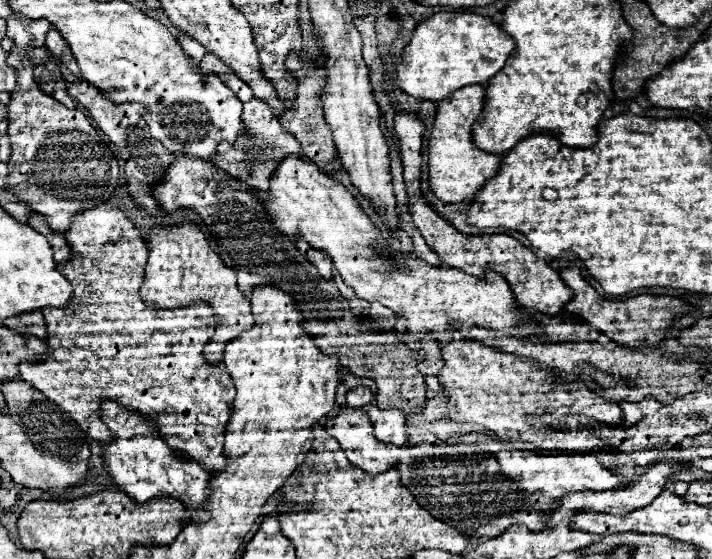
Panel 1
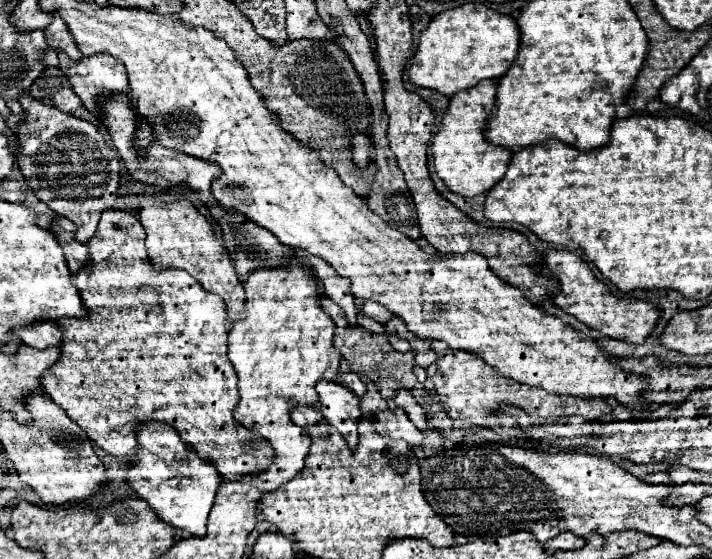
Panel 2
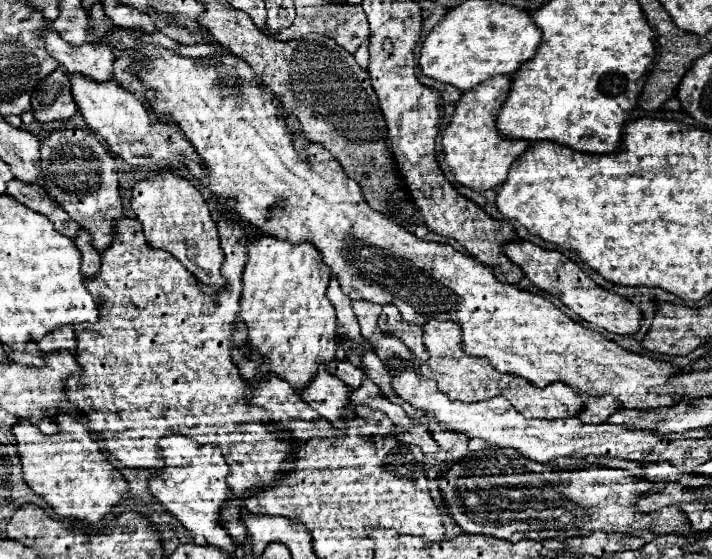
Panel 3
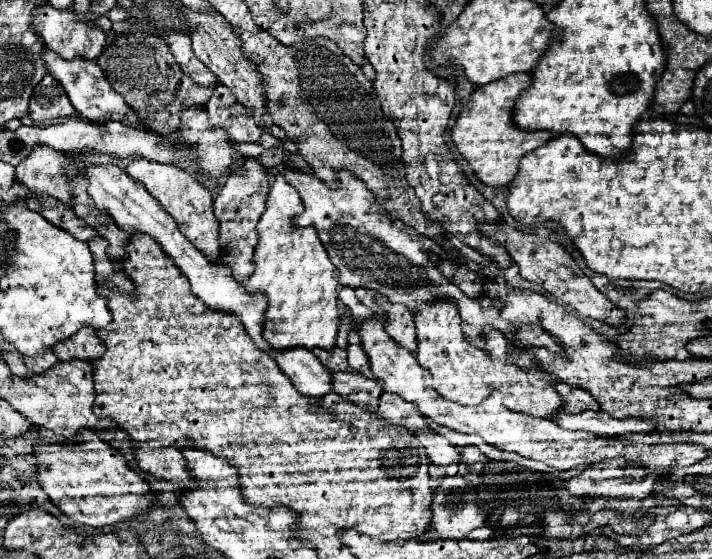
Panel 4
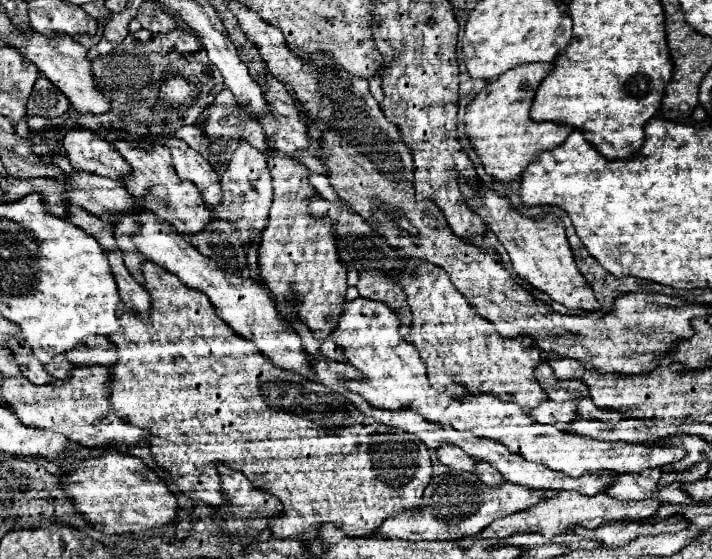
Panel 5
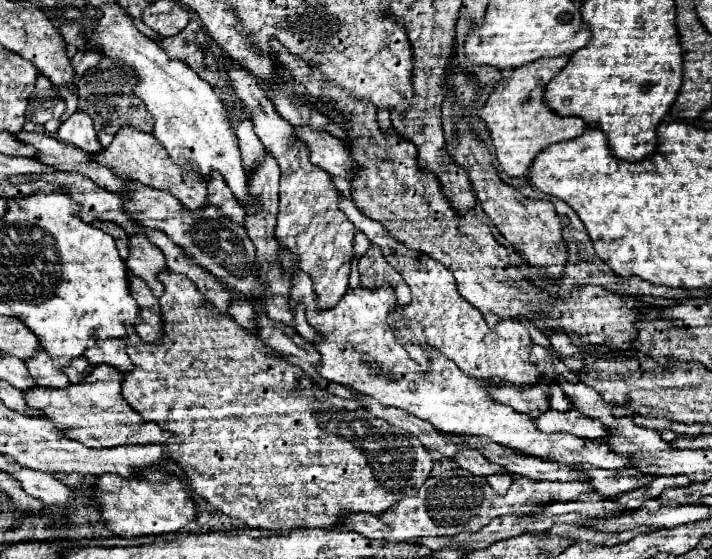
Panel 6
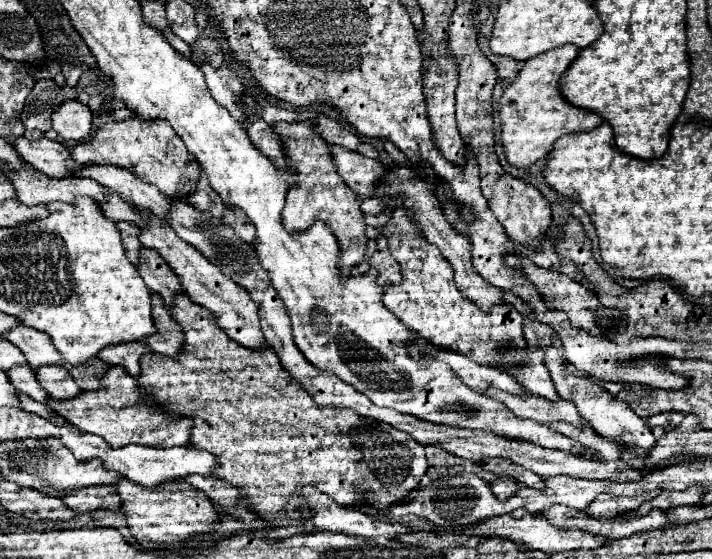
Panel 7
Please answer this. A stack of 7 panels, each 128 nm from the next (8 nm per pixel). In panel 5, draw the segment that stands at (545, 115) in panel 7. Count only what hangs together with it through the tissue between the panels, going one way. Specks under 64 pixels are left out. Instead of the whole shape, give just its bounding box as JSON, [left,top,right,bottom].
[466,64,572,182]

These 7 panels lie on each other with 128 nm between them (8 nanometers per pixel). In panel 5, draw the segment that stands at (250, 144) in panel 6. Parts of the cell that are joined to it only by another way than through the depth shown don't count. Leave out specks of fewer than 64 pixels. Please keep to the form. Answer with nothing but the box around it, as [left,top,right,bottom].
[216,142,272,244]

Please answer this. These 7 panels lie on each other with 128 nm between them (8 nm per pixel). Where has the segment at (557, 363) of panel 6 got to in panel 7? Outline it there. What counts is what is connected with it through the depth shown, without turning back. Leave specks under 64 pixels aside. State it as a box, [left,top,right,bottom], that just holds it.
[524,316,560,348]

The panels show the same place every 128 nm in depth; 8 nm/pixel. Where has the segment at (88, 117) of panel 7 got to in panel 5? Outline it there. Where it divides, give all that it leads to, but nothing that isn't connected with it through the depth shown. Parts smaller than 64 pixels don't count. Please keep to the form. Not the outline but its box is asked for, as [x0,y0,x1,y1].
[64,128,132,182]

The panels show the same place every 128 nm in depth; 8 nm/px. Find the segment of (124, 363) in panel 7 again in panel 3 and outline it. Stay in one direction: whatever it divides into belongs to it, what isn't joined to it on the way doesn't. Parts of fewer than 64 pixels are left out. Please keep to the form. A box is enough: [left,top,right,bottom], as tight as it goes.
[36,326,76,352]

